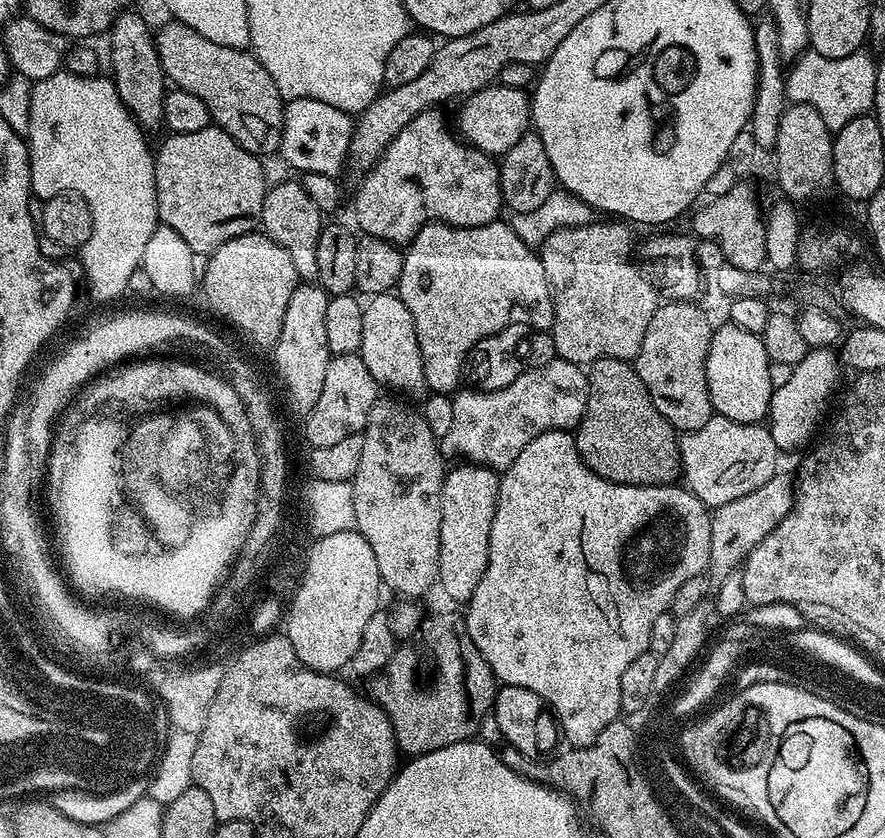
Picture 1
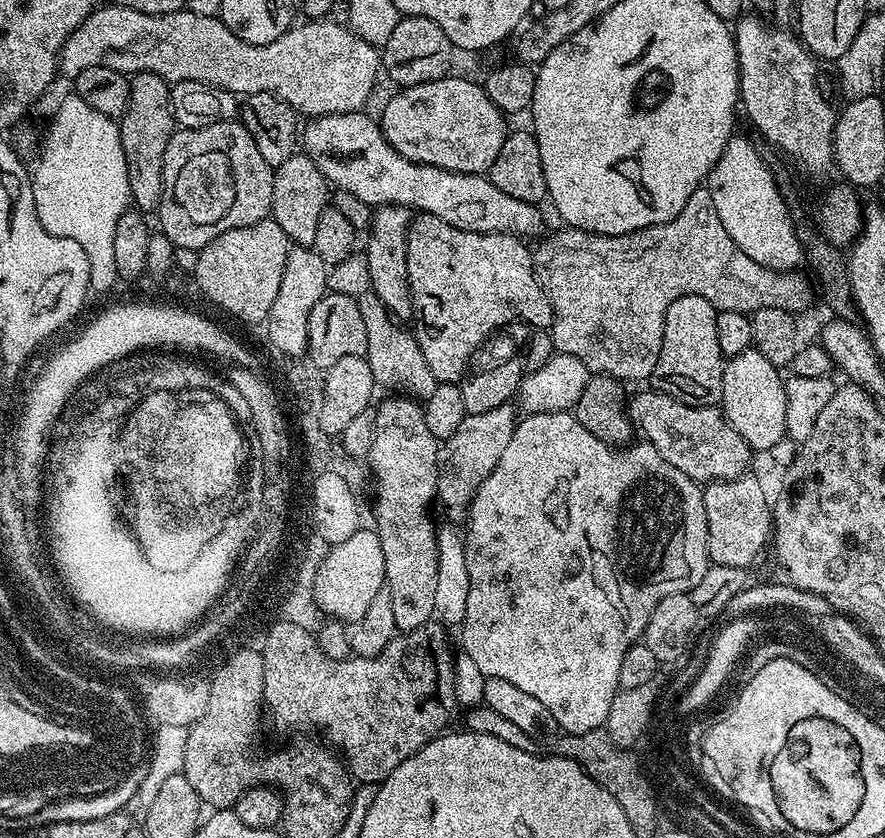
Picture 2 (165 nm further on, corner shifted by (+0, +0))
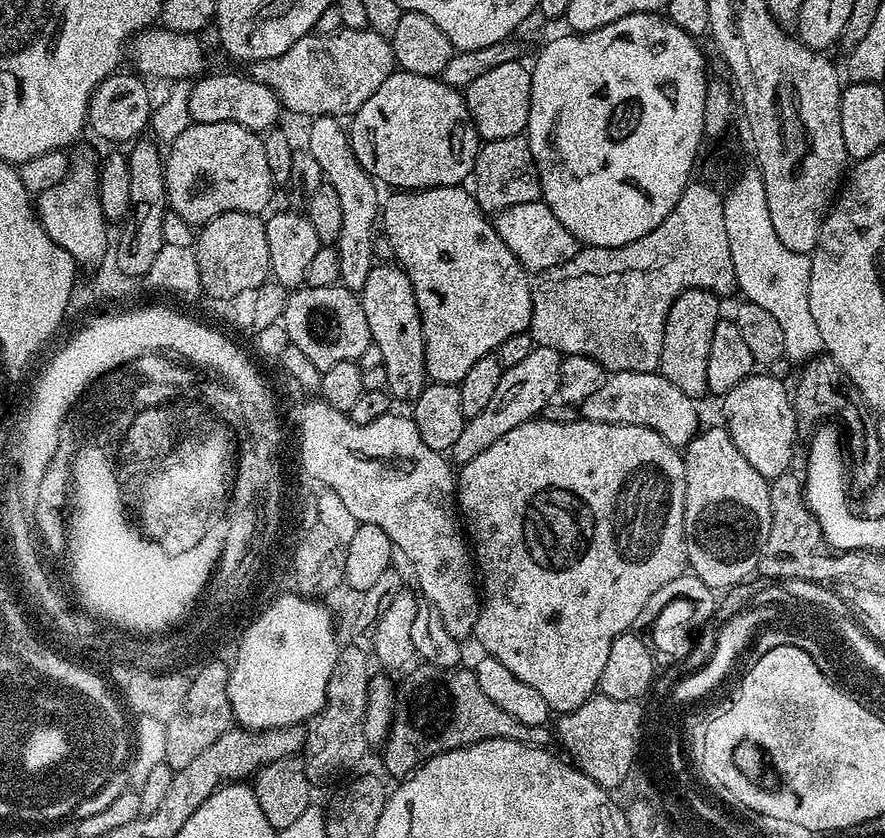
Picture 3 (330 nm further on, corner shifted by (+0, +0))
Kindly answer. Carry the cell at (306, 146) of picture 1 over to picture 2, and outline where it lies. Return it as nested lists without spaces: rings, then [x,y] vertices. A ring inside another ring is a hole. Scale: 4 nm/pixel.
[[[367,111],[347,112],[346,114],[330,114],[318,116],[311,121],[308,129],[302,132],[302,148],[306,155],[322,170],[333,189],[349,191],[362,202],[372,206],[397,204],[403,208],[411,208],[413,213],[442,218],[450,226],[458,226],[458,230],[471,232],[504,232],[508,236],[539,237],[545,231],[544,216],[537,205],[521,202],[518,198],[498,190],[494,182],[487,175],[475,172],[462,174],[454,170],[442,170],[438,166],[426,166],[418,162],[410,162],[410,158],[402,158],[398,150],[386,142],[379,123],[367,116]]]

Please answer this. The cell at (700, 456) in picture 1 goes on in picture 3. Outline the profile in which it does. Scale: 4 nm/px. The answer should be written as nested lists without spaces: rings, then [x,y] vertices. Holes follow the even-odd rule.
[[[659,371],[654,372],[614,372],[590,398],[578,406],[583,419],[597,420],[603,424],[633,424],[654,430],[673,448],[680,450],[687,446],[701,431],[700,416],[696,413],[697,401],[682,394],[674,382],[670,382]]]

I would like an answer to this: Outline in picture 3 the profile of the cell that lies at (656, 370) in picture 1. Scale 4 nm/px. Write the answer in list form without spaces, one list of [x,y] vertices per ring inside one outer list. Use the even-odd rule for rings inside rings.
[[[695,288],[683,292],[670,306],[670,314],[666,314],[658,371],[670,382],[674,382],[682,394],[693,398],[700,398],[700,395],[708,392],[706,362],[710,362],[710,338],[714,338],[714,326],[718,326],[722,318],[720,304],[721,297],[715,292]]]

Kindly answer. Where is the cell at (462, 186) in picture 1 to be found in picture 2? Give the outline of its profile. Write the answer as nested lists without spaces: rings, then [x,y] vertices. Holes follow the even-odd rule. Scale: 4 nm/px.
[[[386,204],[373,211],[372,224],[366,231],[366,237],[368,237],[366,255],[370,262],[371,292],[382,300],[382,304],[389,314],[400,322],[413,319],[412,291],[410,290],[410,278],[406,270],[408,228],[413,219],[414,213],[411,208],[403,208],[397,204]]]

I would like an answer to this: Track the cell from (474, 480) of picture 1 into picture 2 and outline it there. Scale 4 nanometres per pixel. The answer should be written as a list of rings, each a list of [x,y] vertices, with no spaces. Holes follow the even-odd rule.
[[[511,403],[486,410],[486,414],[465,416],[462,426],[448,440],[440,444],[440,453],[436,455],[438,482],[436,483],[436,500],[448,511],[449,521],[460,522],[467,517],[468,507],[482,482],[490,478],[502,450],[510,443],[510,434],[518,423],[517,409]],[[516,411],[516,412],[515,412]],[[460,520],[460,521],[456,521]]]

